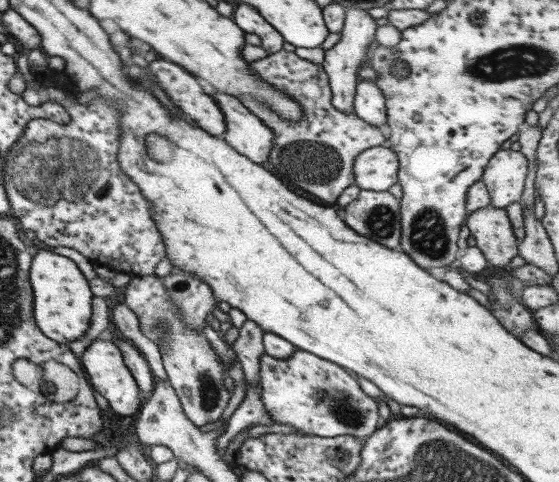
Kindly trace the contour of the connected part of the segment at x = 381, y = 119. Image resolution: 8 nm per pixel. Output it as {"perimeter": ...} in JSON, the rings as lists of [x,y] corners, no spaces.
{"perimeter":[[[359,80],[353,104],[354,114],[367,125],[378,127],[386,123],[385,97],[374,81]]]}

